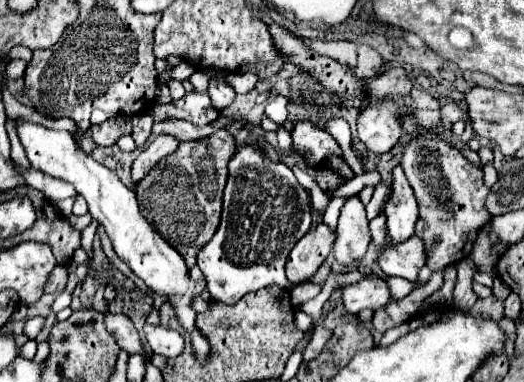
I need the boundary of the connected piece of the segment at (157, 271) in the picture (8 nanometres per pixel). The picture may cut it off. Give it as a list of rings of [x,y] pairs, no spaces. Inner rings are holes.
[[[17,121],[17,131],[19,131],[19,139],[25,147],[25,153],[31,161],[31,167],[35,167],[43,173],[49,173],[57,179],[65,179],[65,181],[75,185],[77,193],[85,197],[91,217],[105,227],[119,259],[125,261],[129,265],[129,269],[153,293],[167,299],[167,303],[175,309],[177,321],[191,335],[193,357],[197,361],[205,363],[211,355],[211,345],[197,329],[197,325],[195,325],[197,313],[191,307],[193,299],[199,297],[205,289],[205,281],[197,279],[201,271],[197,267],[193,267],[193,269],[187,267],[185,259],[181,259],[181,255],[139,213],[135,193],[129,187],[125,187],[121,183],[121,179],[117,179],[117,175],[113,175],[113,171],[109,171],[107,167],[101,167],[101,163],[97,163],[89,155],[85,155],[85,151],[75,143],[75,139],[69,131],[53,131],[53,129],[47,129],[43,125],[25,123],[25,121]],[[191,271],[195,277],[191,277]]]

